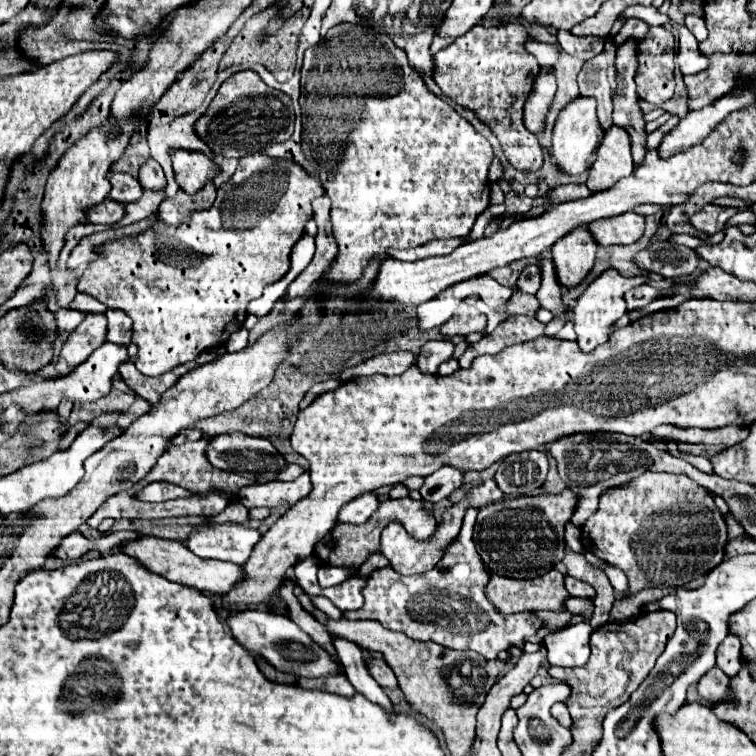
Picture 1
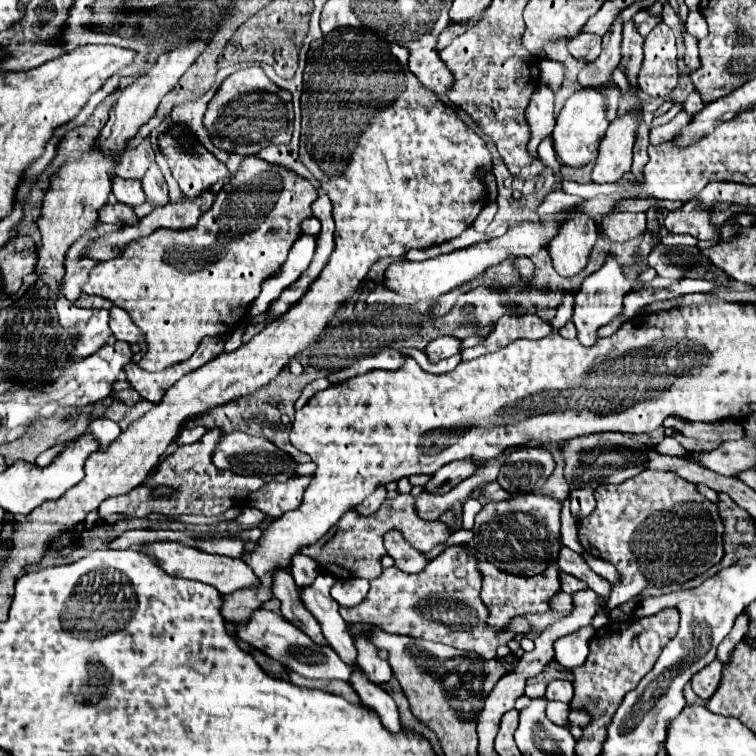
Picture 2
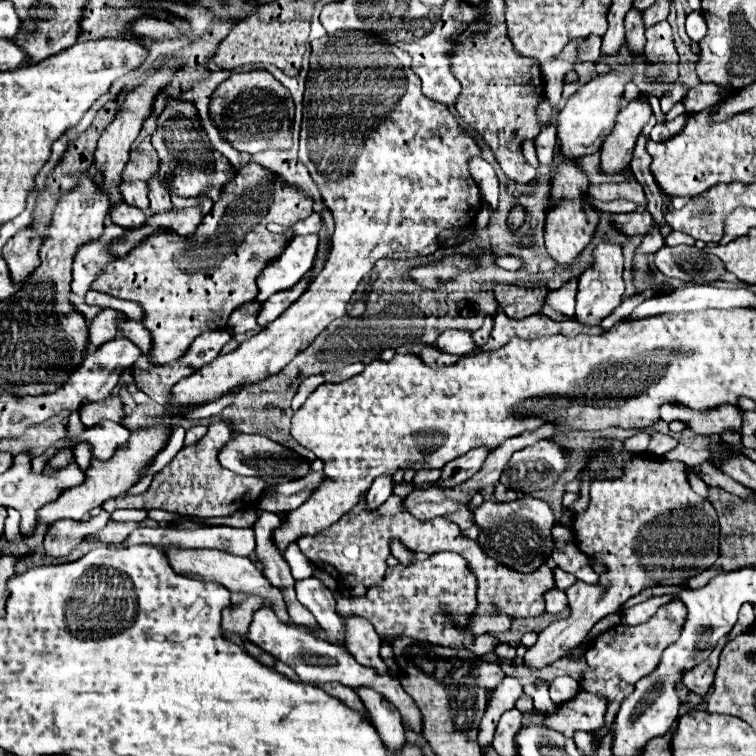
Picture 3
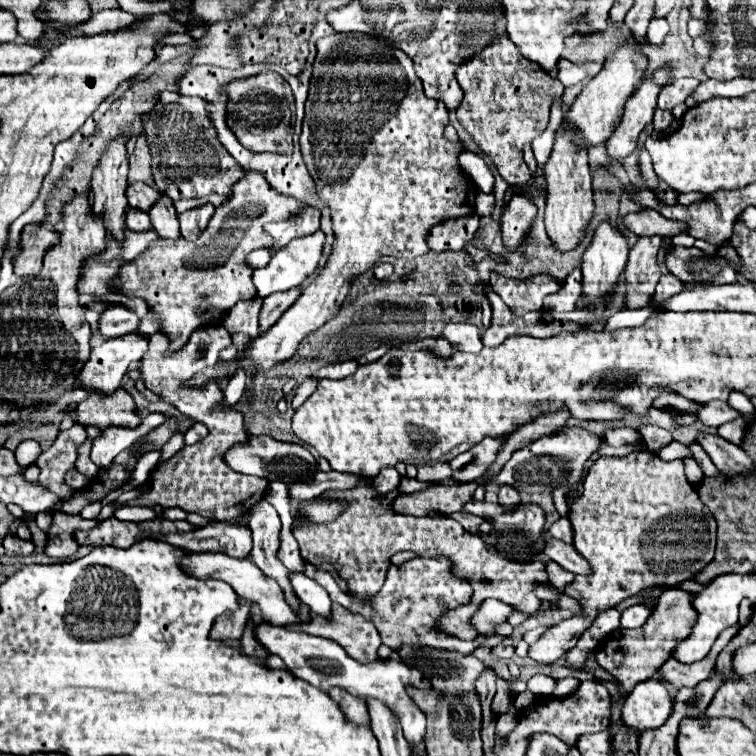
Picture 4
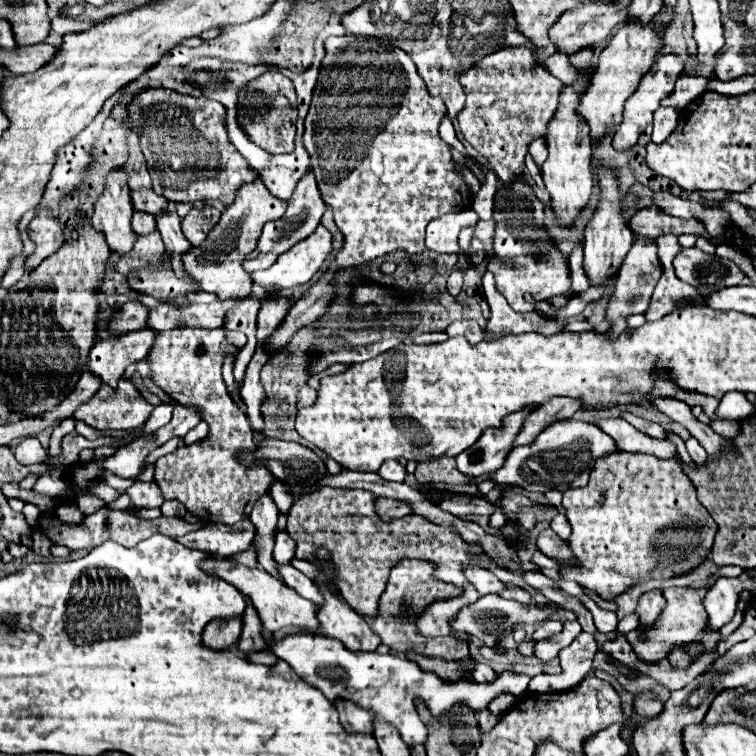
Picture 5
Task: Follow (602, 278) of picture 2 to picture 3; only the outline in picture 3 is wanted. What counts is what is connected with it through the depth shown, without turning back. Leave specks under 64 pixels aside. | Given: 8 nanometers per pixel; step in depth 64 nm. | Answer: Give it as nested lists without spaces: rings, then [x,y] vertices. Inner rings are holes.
[[[602,240],[594,252],[594,262],[580,274],[578,282],[578,298],[576,298],[576,318],[582,324],[600,324],[602,318],[612,314],[612,310],[620,304],[620,296],[624,294],[624,254],[620,244],[612,244],[608,240]]]

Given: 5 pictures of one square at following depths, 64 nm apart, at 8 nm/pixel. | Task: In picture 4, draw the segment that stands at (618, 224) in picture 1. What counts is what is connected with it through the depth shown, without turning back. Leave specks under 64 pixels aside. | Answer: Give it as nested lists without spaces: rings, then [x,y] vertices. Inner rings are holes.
[[[644,208],[636,214],[628,214],[624,222],[626,222],[626,228],[636,236],[662,236],[664,238],[664,236],[676,236],[680,232],[686,232],[688,228],[684,222],[668,220],[652,208]]]

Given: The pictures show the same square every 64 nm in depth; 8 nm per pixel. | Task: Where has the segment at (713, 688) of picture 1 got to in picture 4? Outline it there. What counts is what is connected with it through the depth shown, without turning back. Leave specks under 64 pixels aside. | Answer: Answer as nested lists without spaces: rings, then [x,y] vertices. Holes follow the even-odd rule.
[[[738,622],[732,624],[732,626],[728,626],[728,628],[716,638],[712,650],[710,650],[702,660],[698,660],[698,662],[682,664],[682,662],[678,662],[678,660],[674,660],[674,658],[668,658],[668,660],[660,666],[660,670],[658,670],[660,678],[662,678],[664,682],[668,682],[670,686],[674,686],[674,688],[696,686],[698,682],[710,678],[710,674],[714,672],[714,666],[716,666],[716,658],[718,658],[718,654],[720,654],[720,648],[724,648],[724,644],[728,644],[728,640],[730,640],[738,630],[740,630],[740,624],[738,624]]]

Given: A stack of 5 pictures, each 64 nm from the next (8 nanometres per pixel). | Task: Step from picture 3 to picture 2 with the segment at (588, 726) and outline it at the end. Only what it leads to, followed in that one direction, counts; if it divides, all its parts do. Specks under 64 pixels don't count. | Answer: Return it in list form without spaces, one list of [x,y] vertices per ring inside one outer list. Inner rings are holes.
[[[572,708],[568,712],[568,720],[570,720],[570,726],[588,726],[588,720],[592,720],[592,716],[584,710],[584,708]]]

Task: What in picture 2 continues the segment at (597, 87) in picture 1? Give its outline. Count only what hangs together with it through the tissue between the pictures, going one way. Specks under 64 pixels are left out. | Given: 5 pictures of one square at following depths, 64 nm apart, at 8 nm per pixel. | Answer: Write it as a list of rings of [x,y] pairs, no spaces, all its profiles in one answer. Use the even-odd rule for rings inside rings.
[[[620,14],[614,18],[610,30],[604,36],[602,42],[602,54],[590,64],[590,68],[586,72],[580,74],[580,82],[582,86],[598,86],[602,84],[606,96],[606,106],[612,108],[612,112],[608,112],[608,122],[612,122],[616,118],[616,110],[618,110],[618,100],[620,100],[620,90],[616,86],[616,82],[612,80],[612,70],[618,66],[620,62],[620,44],[622,44],[622,18]]]

